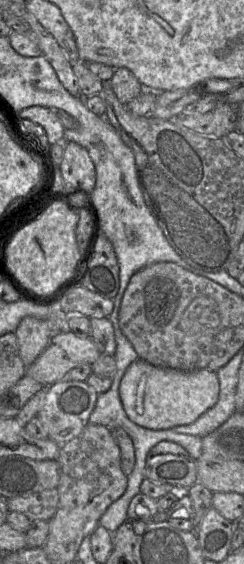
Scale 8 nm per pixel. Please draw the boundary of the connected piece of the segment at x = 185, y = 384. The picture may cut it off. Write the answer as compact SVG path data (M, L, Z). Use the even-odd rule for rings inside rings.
M141 359L128 366L119 386L119 397L129 419L151 430L193 423L216 404L218 396L219 381L214 371L181 371L154 366Z

